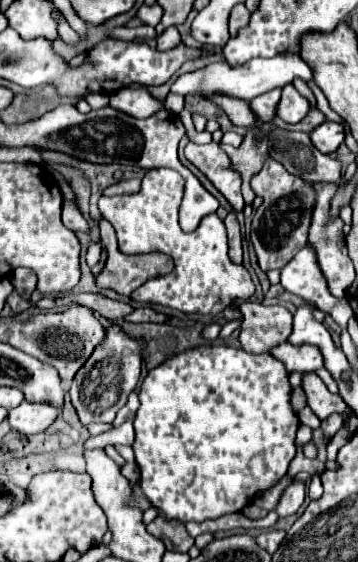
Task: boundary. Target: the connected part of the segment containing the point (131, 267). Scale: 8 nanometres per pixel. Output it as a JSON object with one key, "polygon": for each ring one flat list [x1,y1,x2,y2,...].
{"polygon":[[100,219,100,233,102,233,102,245,104,245,104,249,108,251,106,267,104,267,102,273,96,277,96,283,98,283,102,289,104,289,104,287,110,287,110,289,116,289,116,291,122,293,122,295,130,295,130,293,136,291,140,285,144,285,148,279,162,277,162,275,172,273,174,263,172,263,172,257,166,255,166,253,142,253,142,255,126,255,126,253,122,253,122,251,118,249,116,231,114,231,114,227,112,227,106,219]]}

